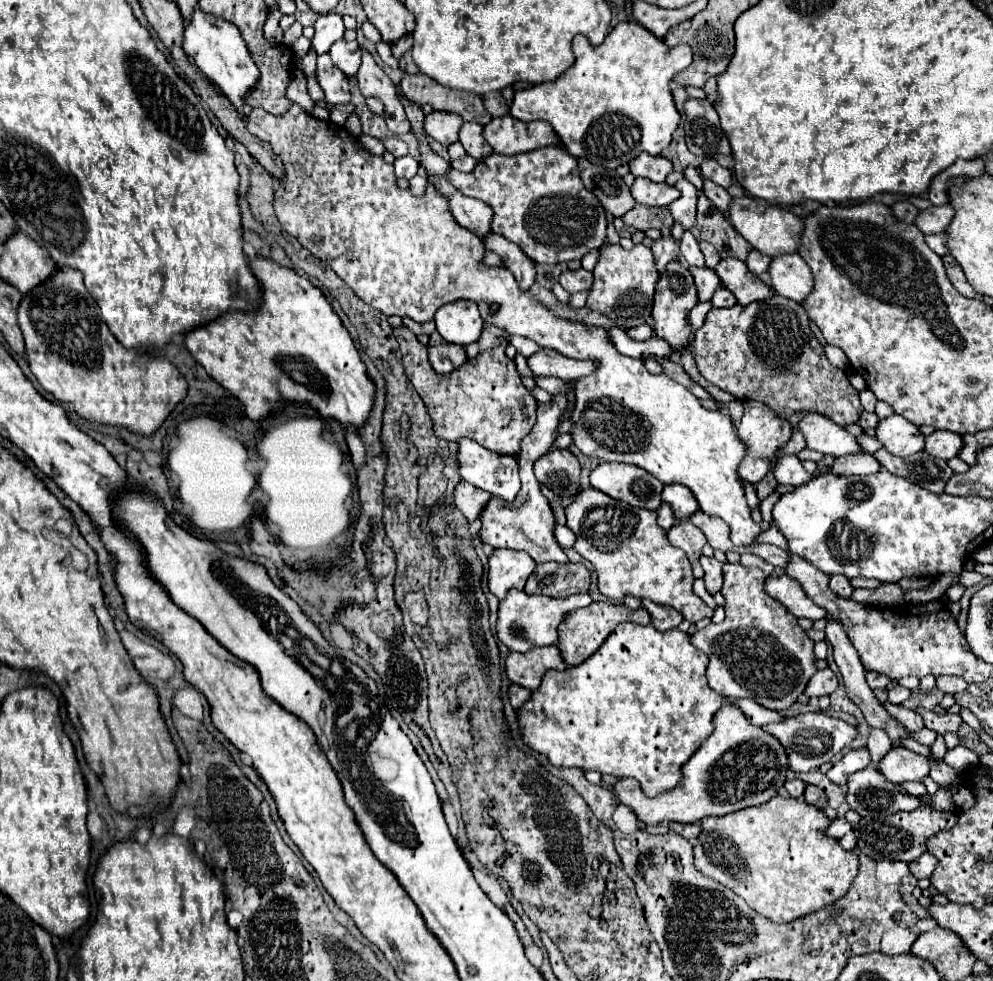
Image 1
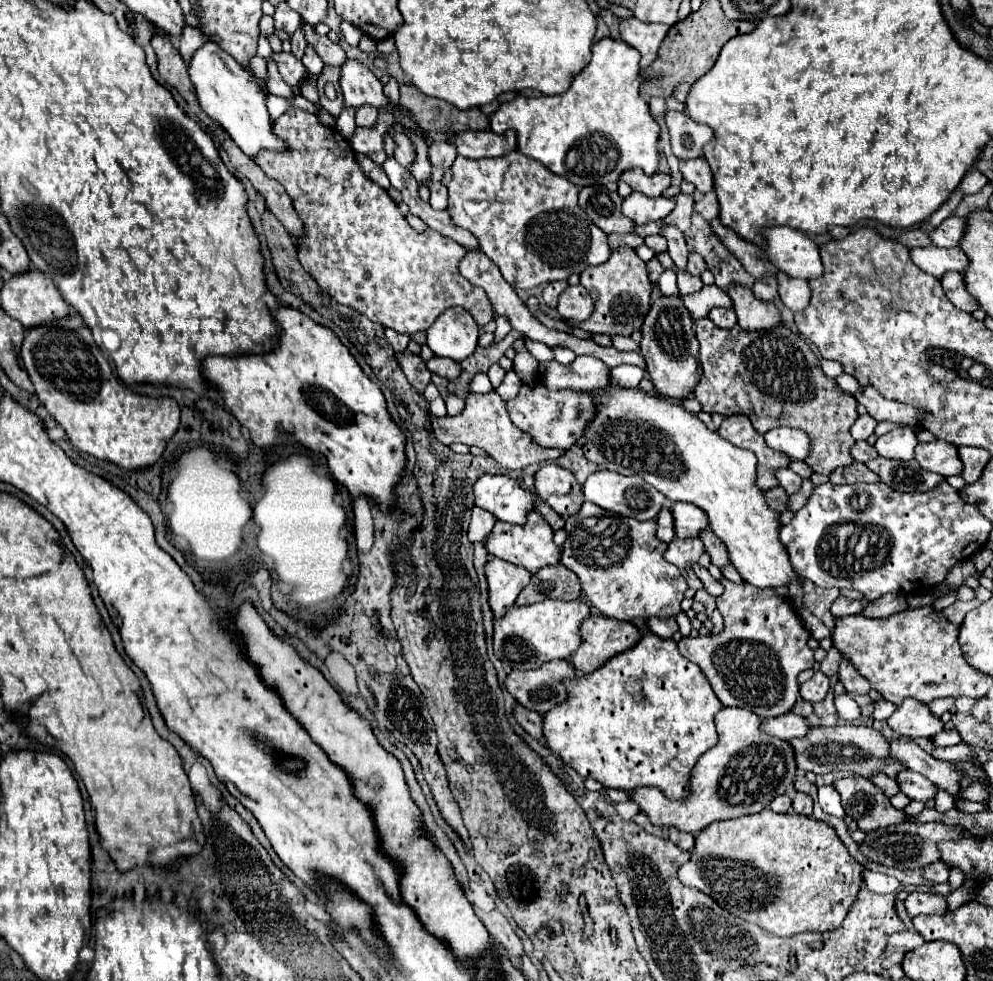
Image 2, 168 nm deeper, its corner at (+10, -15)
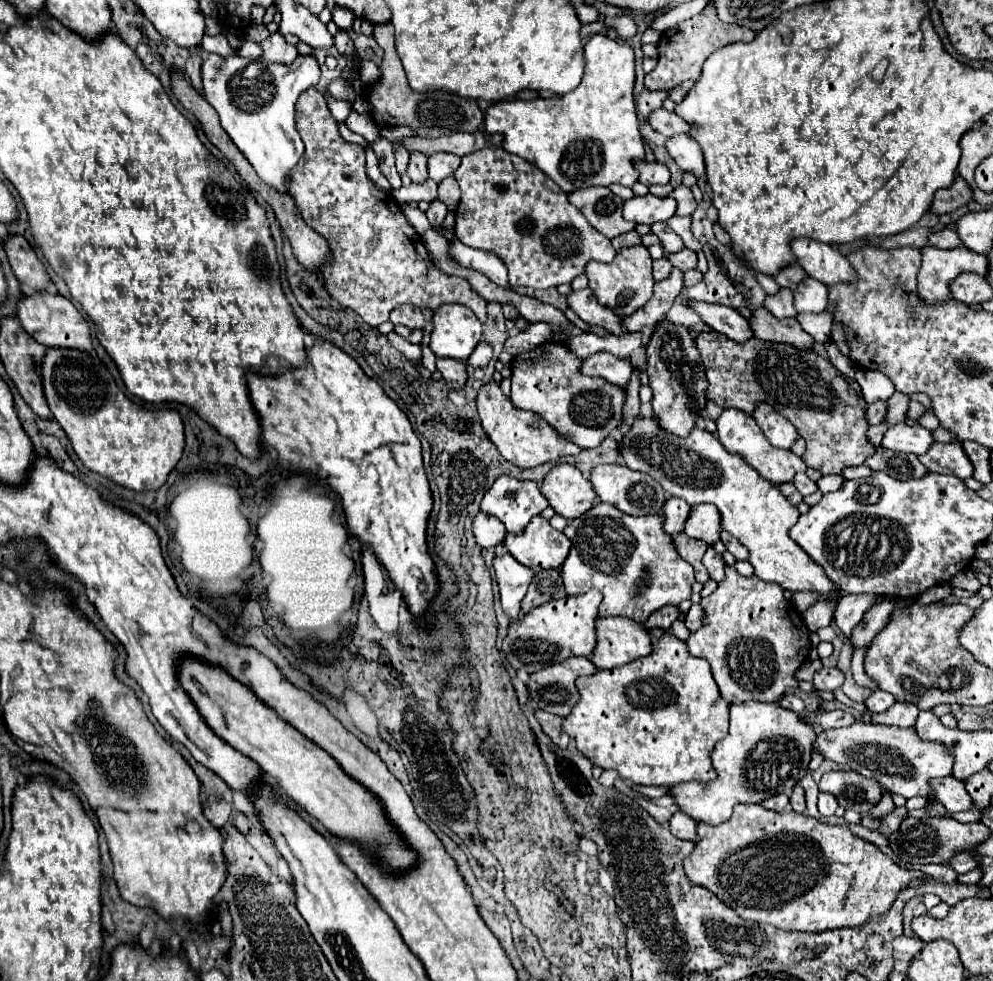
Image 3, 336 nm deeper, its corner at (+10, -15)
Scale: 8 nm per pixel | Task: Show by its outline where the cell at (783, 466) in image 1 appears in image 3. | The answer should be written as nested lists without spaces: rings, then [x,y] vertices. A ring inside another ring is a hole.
[[[797,473],[795,479],[793,479],[793,485],[797,487],[797,491],[799,491],[801,495],[811,495],[811,493],[817,491],[817,485],[815,485],[805,473]]]

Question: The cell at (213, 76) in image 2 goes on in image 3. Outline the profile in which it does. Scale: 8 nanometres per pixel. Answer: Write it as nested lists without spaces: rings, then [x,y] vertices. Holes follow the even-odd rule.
[[[211,53],[201,65],[203,97],[217,111],[221,127],[227,131],[231,141],[253,165],[255,173],[281,193],[285,191],[285,179],[289,169],[295,167],[303,155],[303,147],[295,147],[295,141],[301,141],[299,135],[295,133],[295,101],[303,91],[307,91],[309,87],[315,87],[319,83],[319,77],[321,77],[321,71],[313,55],[299,55],[293,65],[285,67],[285,65],[265,63],[265,59],[245,59],[239,55],[221,57]]]

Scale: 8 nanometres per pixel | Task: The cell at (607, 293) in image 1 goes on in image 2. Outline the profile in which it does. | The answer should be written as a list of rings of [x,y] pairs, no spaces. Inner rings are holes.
[[[619,247],[603,265],[587,267],[581,273],[581,285],[589,291],[589,295],[593,295],[595,311],[587,321],[579,323],[579,329],[587,333],[631,335],[643,325],[643,319],[651,307],[651,281],[647,277],[645,261],[639,259],[633,247]]]

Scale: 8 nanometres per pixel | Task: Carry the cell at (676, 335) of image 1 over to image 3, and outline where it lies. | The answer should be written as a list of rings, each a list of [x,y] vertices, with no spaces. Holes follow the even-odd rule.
[[[667,319],[655,325],[655,331],[647,345],[647,375],[649,387],[653,389],[653,413],[659,425],[673,435],[687,437],[695,427],[695,419],[707,403],[707,377],[703,373],[703,363],[695,347],[695,339],[689,335],[689,327],[671,323]]]

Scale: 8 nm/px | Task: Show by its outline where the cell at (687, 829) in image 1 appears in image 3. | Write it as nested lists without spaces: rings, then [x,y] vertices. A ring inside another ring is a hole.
[[[677,811],[671,817],[671,831],[673,835],[677,835],[679,839],[687,839],[691,843],[697,841],[697,823],[693,819],[689,819],[689,815],[681,815],[681,811]]]

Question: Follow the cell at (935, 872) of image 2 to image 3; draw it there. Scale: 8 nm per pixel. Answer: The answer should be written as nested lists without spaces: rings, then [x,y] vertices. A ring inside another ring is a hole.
[[[961,851],[961,853],[953,855],[953,859],[949,859],[949,867],[951,867],[957,875],[961,875],[961,873],[967,873],[967,871],[975,869],[975,867],[977,867],[977,861],[975,861],[967,851]]]

